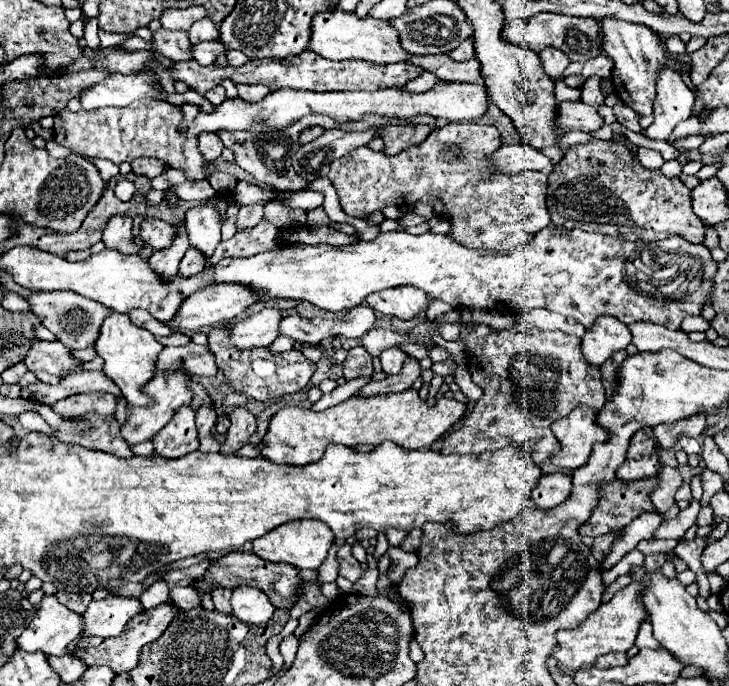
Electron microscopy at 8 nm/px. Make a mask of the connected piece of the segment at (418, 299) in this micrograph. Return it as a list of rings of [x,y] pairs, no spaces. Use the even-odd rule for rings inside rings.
[[[396,286],[384,292],[374,292],[366,302],[382,316],[394,316],[400,320],[410,320],[428,306],[426,292],[412,286]]]

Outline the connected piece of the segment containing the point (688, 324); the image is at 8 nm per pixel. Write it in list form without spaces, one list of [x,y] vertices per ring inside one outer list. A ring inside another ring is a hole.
[[[688,316],[682,322],[682,330],[684,332],[706,332],[708,328],[710,328],[710,324],[702,316]]]

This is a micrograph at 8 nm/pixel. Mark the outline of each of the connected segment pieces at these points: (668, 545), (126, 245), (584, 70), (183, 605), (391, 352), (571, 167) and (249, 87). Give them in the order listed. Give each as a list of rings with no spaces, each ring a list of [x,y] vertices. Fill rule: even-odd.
[[[642,540],[636,548],[644,554],[650,554],[650,552],[672,552],[676,548],[678,540]]]
[[[112,216],[104,228],[102,242],[106,248],[114,248],[124,254],[136,254],[140,248],[132,242],[132,218],[130,216]]]
[[[596,56],[594,60],[588,60],[584,64],[570,64],[566,70],[564,70],[564,76],[570,76],[570,74],[580,74],[584,78],[590,78],[590,76],[598,76],[598,78],[610,78],[610,72],[612,72],[612,60],[606,58],[606,56]]]
[[[176,586],[170,590],[170,598],[168,602],[172,602],[178,610],[188,610],[188,608],[194,608],[200,604],[200,598],[196,594],[196,590],[192,586]]]
[[[392,346],[392,348],[388,348],[388,350],[384,350],[380,354],[382,370],[386,374],[398,374],[400,368],[402,368],[402,364],[404,364],[404,360],[406,360],[406,354],[398,346]]]
[[[590,140],[586,144],[574,144],[566,150],[564,158],[554,166],[548,176],[546,206],[552,218],[552,224],[564,230],[584,230],[584,232],[602,232],[606,236],[618,236],[626,242],[644,240],[656,242],[670,236],[682,236],[692,244],[704,242],[704,222],[692,212],[690,206],[690,188],[686,188],[678,178],[666,178],[660,170],[646,170],[630,154],[624,144]],[[594,148],[608,148],[608,154],[602,154]]]
[[[238,84],[238,96],[244,100],[250,100],[250,102],[256,102],[256,100],[262,100],[266,94],[268,94],[268,86],[262,86],[262,84]]]

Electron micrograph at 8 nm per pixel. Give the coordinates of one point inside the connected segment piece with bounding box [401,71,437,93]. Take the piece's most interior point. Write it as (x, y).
(427, 80)

